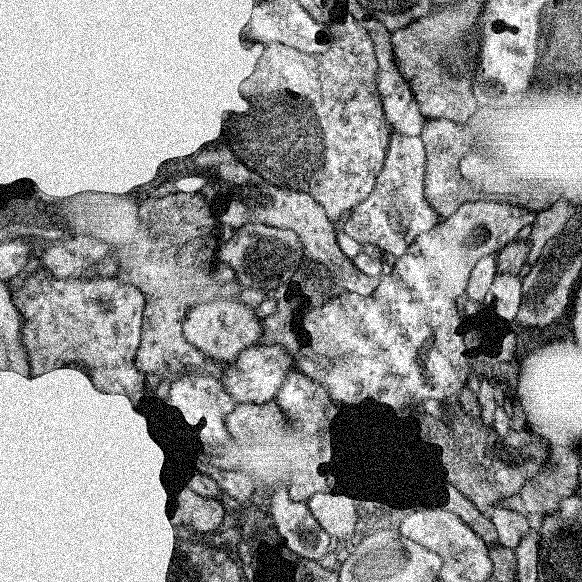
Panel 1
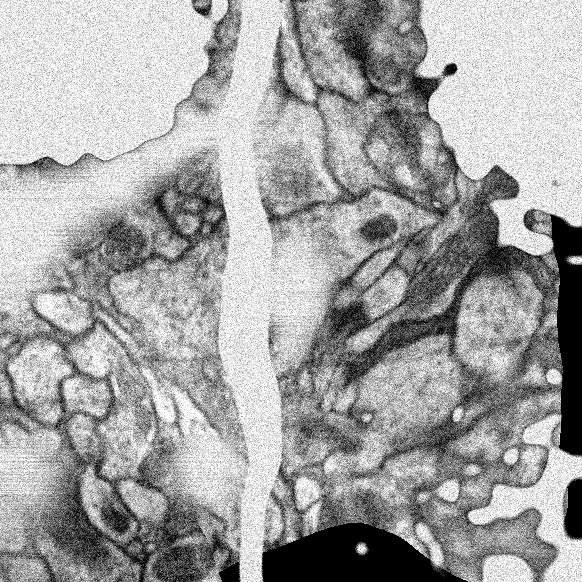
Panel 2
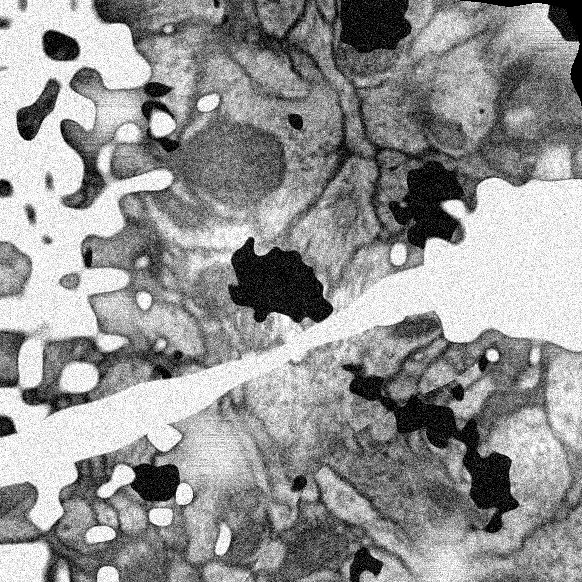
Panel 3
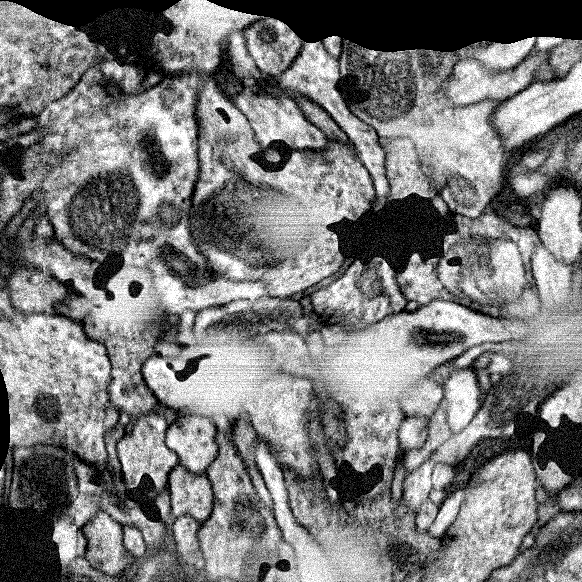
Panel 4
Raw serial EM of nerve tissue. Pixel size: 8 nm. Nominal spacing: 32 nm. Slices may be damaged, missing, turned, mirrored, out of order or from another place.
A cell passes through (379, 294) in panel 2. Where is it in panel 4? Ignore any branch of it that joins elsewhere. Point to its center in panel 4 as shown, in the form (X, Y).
(461, 390)

